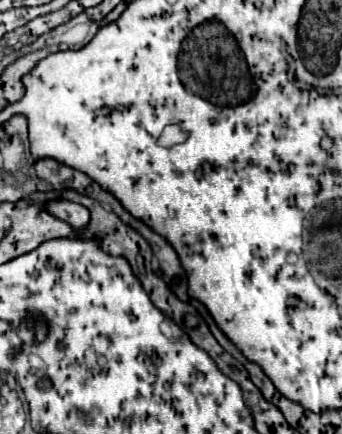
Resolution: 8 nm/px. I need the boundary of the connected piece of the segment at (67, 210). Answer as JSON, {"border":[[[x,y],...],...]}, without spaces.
{"border":[[[52,200],[44,208],[48,210],[48,214],[54,214],[56,218],[66,220],[74,228],[84,228],[90,220],[88,210],[76,202],[70,202],[70,200]]]}

